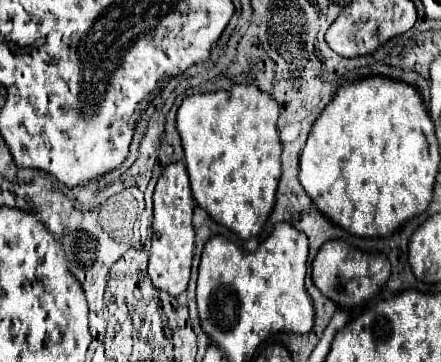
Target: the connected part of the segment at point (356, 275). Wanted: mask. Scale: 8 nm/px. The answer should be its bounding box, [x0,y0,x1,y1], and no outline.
[312,240,390,308]

